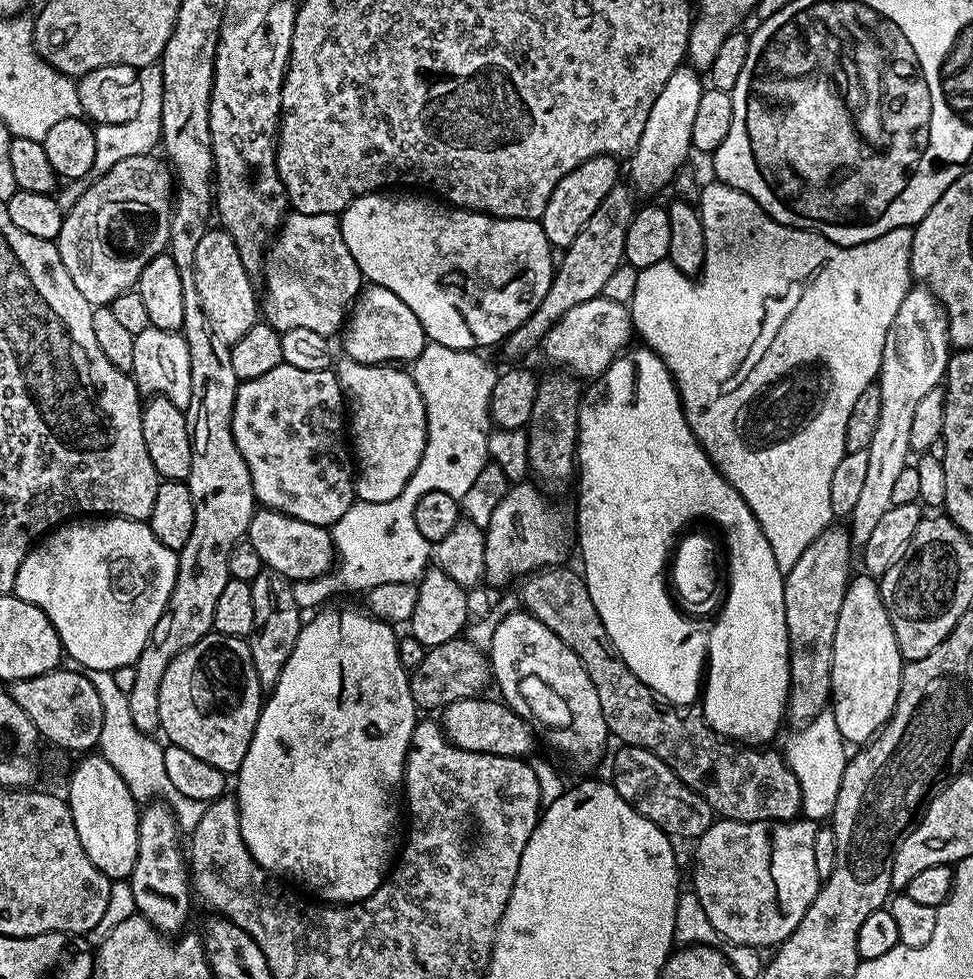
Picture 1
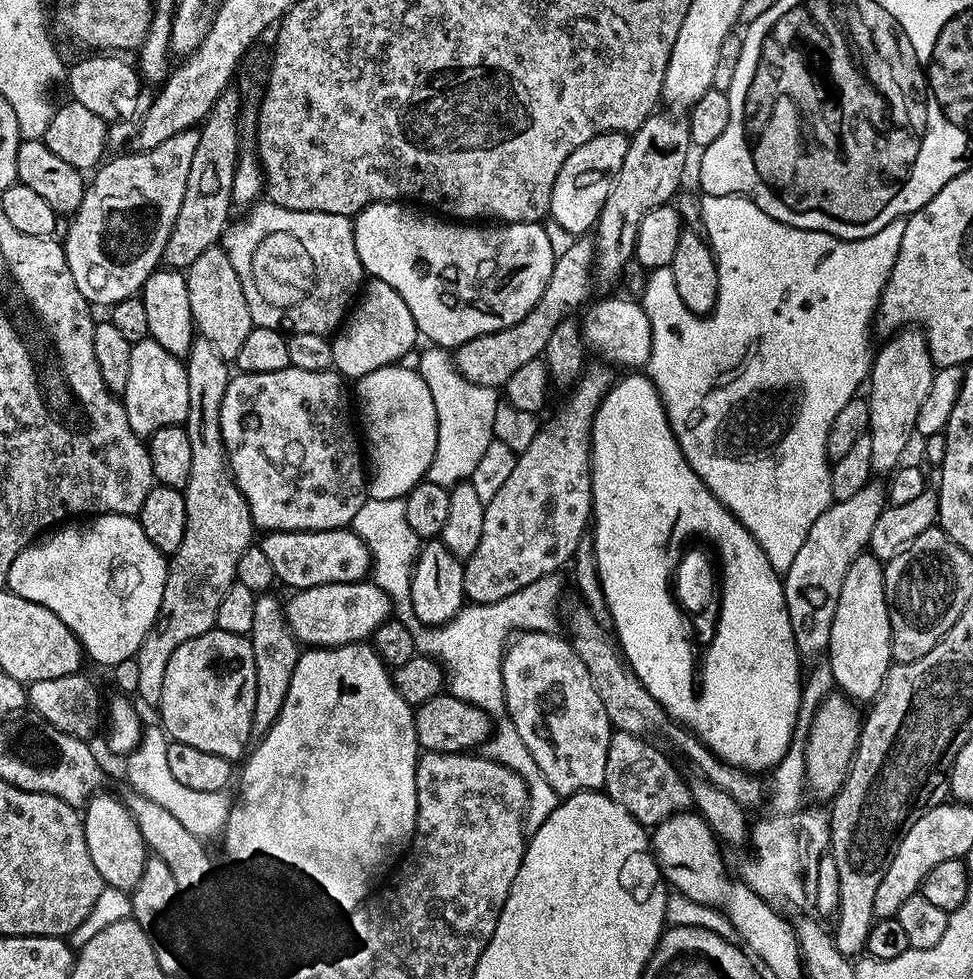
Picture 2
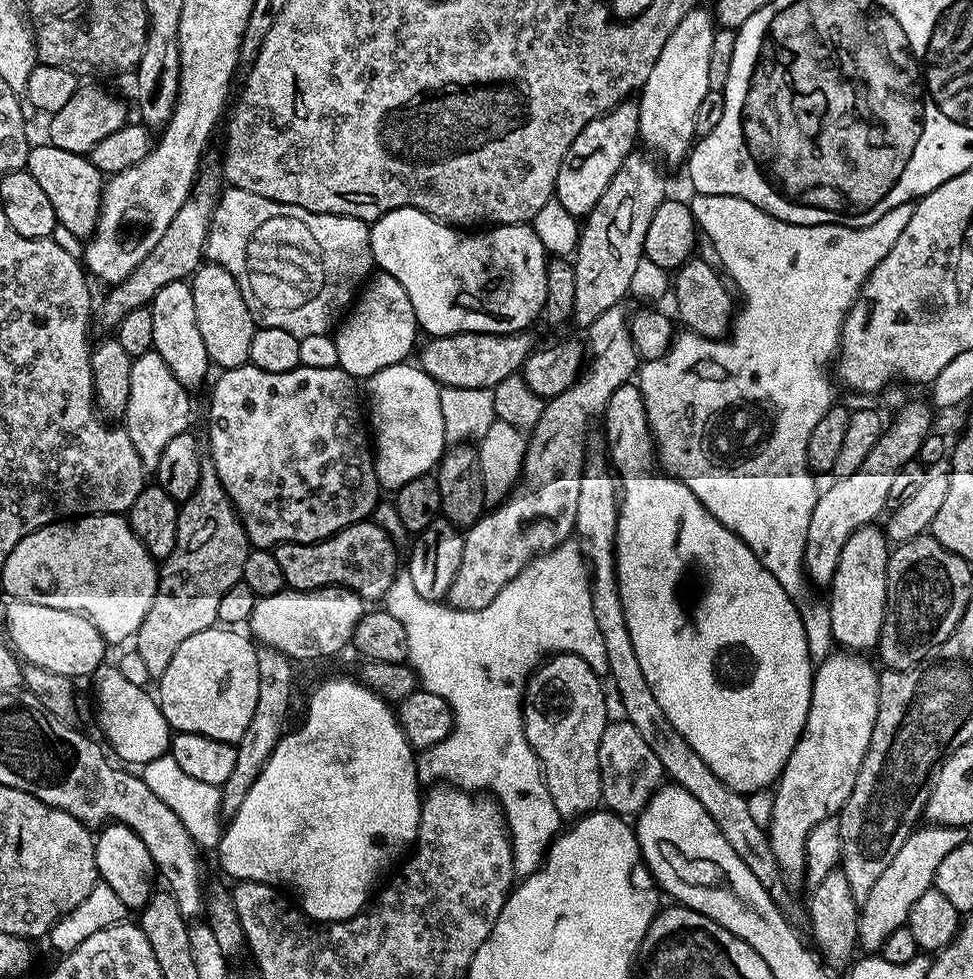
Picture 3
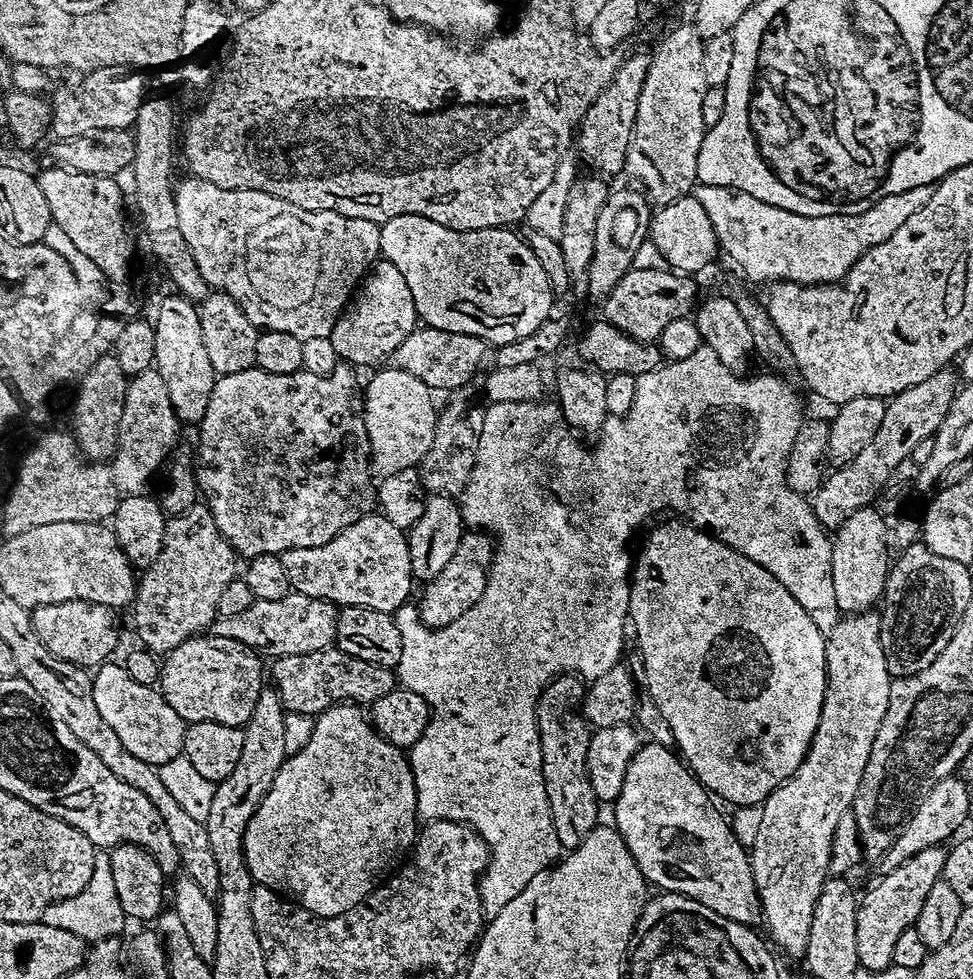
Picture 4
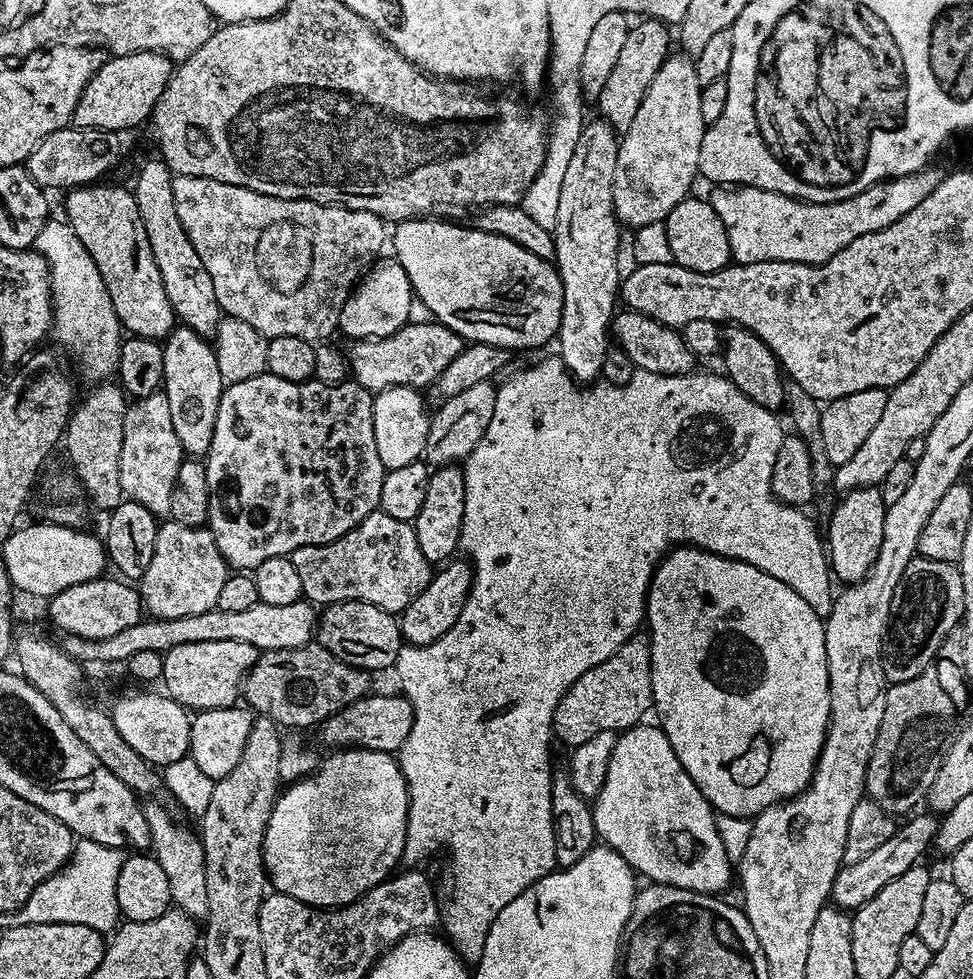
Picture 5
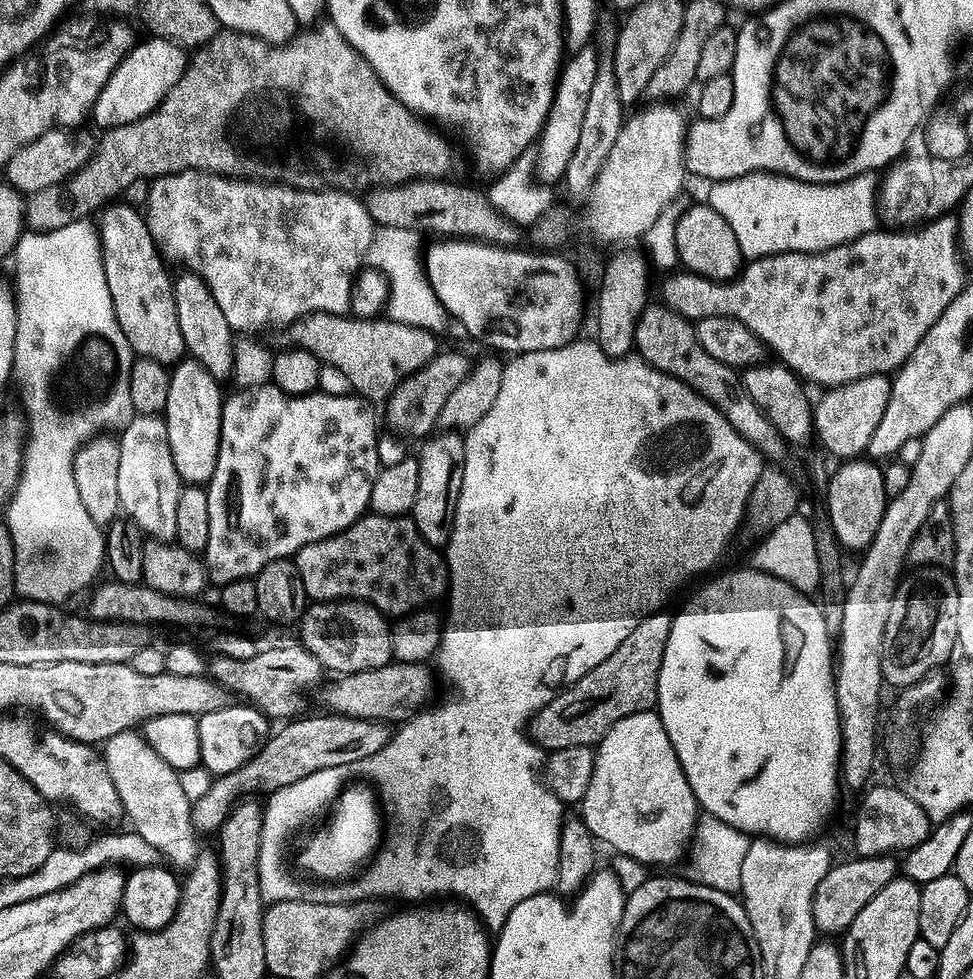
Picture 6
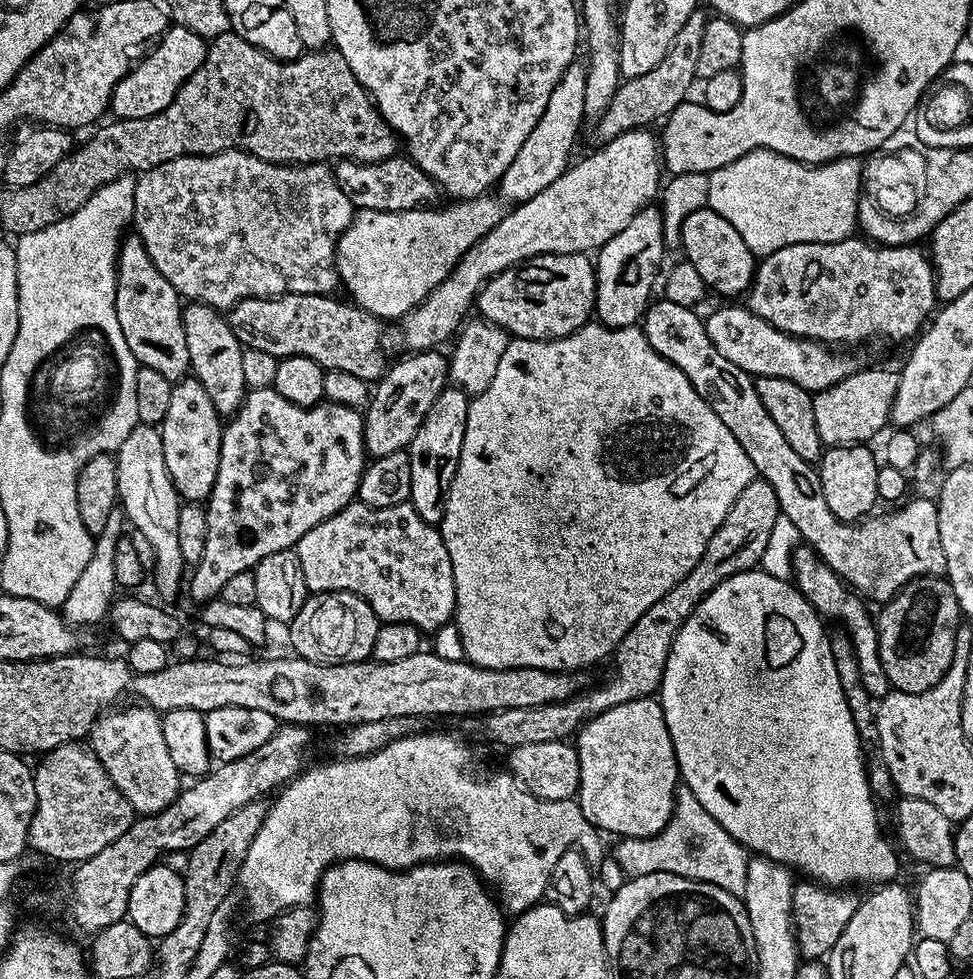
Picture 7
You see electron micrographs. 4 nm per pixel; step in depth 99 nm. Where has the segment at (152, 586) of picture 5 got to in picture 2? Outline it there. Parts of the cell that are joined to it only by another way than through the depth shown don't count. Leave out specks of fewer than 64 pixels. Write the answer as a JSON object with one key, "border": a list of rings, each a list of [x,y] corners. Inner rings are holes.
{"border":[[[197,335],[184,360],[184,368],[186,369],[186,387],[190,389],[190,410],[188,419],[182,425],[190,438],[190,478],[182,490],[186,502],[186,534],[182,538],[182,546],[178,546],[178,550],[171,553],[168,560],[166,586],[162,590],[162,606],[158,610],[152,629],[146,634],[142,646],[136,651],[134,657],[138,662],[139,675],[138,690],[135,695],[152,706],[159,705],[162,698],[162,682],[166,678],[166,666],[174,650],[178,650],[182,642],[190,642],[190,638],[198,638],[216,627],[222,594],[226,594],[226,590],[230,590],[230,586],[236,583],[238,558],[242,558],[242,550],[246,550],[254,542],[254,536],[252,536],[254,525],[250,506],[246,506],[246,498],[234,482],[222,442],[220,415],[222,414],[222,397],[226,394],[226,386],[230,379],[229,361],[224,360],[222,354],[218,354],[218,350],[214,350],[213,343],[206,337]]]}

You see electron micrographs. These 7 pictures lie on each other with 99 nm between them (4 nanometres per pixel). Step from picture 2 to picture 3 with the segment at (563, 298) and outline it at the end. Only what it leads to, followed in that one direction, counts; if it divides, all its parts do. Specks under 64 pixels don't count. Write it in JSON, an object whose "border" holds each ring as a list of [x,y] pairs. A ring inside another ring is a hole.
{"border":[[[531,331],[508,332],[505,336],[497,332],[455,332],[449,336],[434,336],[427,342],[424,349],[421,347],[419,368],[435,380],[437,384],[446,388],[465,388],[474,390],[475,388],[495,388],[502,378],[515,376],[521,371],[526,362],[526,358],[534,351]]]}

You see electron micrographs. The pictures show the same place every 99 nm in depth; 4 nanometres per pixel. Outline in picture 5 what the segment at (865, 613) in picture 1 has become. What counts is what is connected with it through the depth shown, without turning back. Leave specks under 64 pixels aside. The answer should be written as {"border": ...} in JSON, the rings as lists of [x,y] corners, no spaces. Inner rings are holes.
{"border":[[[879,487],[855,488],[852,492],[843,493],[835,501],[832,516],[826,525],[826,551],[830,557],[830,571],[837,581],[844,580],[845,585],[857,584],[874,566],[874,558],[878,558],[878,550],[882,547],[882,522],[886,520],[886,505],[880,497]]]}

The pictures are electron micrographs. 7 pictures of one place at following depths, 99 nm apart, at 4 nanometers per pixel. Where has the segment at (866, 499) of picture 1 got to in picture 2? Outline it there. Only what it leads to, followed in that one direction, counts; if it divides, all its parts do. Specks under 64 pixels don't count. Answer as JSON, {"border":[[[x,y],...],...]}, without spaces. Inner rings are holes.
{"border":[[[905,326],[895,334],[889,335],[888,340],[875,353],[870,369],[870,379],[866,384],[866,399],[870,410],[870,422],[866,435],[870,438],[870,454],[872,455],[873,473],[888,474],[901,463],[904,451],[908,448],[908,443],[914,440],[916,423],[918,422],[918,410],[922,410],[922,401],[926,399],[926,394],[930,391],[930,382],[934,375],[934,365],[932,354],[928,351],[928,340],[924,333],[916,326]]]}

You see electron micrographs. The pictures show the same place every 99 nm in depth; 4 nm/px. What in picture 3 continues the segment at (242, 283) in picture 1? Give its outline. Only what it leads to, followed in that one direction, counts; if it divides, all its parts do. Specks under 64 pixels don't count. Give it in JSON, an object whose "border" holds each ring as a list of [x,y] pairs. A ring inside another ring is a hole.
{"border":[[[211,262],[201,263],[200,267],[190,277],[192,293],[194,294],[194,314],[198,318],[198,331],[202,334],[202,343],[206,345],[206,354],[217,369],[241,368],[250,358],[250,342],[257,330],[257,323],[253,320],[250,310],[246,306],[246,298],[242,298],[242,290],[234,278],[222,267]]]}

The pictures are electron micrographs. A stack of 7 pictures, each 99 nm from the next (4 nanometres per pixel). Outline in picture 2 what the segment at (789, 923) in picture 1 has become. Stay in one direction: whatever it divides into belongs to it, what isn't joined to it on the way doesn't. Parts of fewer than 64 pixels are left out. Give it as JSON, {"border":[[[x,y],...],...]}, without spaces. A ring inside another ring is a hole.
{"border":[[[805,807],[794,814],[768,814],[765,820],[751,825],[750,845],[756,851],[756,860],[741,866],[739,875],[745,884],[773,906],[785,900],[792,908],[808,910],[816,903],[818,894],[818,862],[829,851],[832,821],[827,811]]]}

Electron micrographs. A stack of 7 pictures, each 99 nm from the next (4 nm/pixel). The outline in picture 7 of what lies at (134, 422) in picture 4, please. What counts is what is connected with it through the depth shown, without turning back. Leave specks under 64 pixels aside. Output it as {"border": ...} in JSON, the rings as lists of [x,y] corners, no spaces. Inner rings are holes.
{"border":[[[137,424],[134,430],[130,430],[130,438],[122,442],[115,457],[118,466],[119,503],[122,505],[122,511],[127,523],[135,531],[146,534],[146,538],[150,538],[150,546],[154,550],[156,559],[154,565],[156,592],[161,596],[159,597],[161,601],[172,600],[182,592],[182,585],[186,580],[186,565],[182,558],[182,550],[178,547],[178,514],[182,498],[176,493],[174,482],[166,470],[166,458],[162,454],[159,427]]]}

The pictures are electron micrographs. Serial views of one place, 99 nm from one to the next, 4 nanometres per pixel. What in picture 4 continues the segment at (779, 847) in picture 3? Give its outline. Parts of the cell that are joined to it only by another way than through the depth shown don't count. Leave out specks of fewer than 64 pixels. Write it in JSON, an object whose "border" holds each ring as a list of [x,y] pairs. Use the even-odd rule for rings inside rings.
{"border":[[[869,610],[841,615],[834,630],[827,632],[824,649],[826,688],[814,738],[810,742],[802,766],[798,766],[792,777],[779,784],[760,805],[762,823],[758,826],[758,838],[754,838],[750,849],[762,924],[763,927],[768,927],[767,939],[796,962],[803,961],[806,954],[814,906],[818,902],[818,894],[822,894],[824,881],[830,876],[828,867],[838,818],[850,811],[854,794],[858,794],[858,782],[862,782],[862,770],[866,770],[870,746],[874,746],[878,726],[882,726],[882,718],[886,715],[886,705],[890,703],[890,686],[894,679],[886,670],[886,658],[882,654],[879,611]]]}

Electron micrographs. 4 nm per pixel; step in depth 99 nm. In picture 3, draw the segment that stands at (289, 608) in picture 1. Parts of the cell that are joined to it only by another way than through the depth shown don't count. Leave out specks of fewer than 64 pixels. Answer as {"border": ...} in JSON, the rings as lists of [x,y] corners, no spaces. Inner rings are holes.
{"border":[[[257,647],[258,654],[258,702],[254,705],[254,718],[250,718],[250,726],[246,726],[246,734],[242,734],[236,745],[234,771],[220,788],[220,811],[225,817],[232,817],[242,806],[246,794],[250,794],[250,786],[258,778],[258,774],[266,766],[274,746],[278,746],[281,736],[285,735],[284,723],[288,720],[288,707],[292,704],[292,686],[296,678],[294,661],[286,654],[273,648]]]}

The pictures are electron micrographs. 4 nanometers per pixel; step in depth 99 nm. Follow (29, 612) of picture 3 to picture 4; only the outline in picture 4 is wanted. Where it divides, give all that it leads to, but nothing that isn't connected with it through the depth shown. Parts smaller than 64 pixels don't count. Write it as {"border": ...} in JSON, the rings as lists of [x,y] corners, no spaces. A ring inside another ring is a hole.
{"border":[[[67,600],[66,602],[43,604],[31,609],[31,613],[34,630],[46,646],[46,650],[50,650],[50,654],[71,664],[79,664],[85,670],[95,669],[111,657],[108,655],[112,652],[112,631],[116,628],[117,613],[107,608],[105,604],[95,604],[90,600]]]}

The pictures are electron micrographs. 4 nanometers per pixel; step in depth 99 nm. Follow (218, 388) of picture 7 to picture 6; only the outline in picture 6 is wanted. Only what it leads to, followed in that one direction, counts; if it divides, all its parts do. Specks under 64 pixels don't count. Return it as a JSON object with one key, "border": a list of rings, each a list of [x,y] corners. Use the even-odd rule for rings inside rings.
{"border":[[[187,270],[181,271],[181,276],[178,275],[172,281],[172,293],[174,294],[174,310],[178,310],[178,327],[182,329],[182,342],[184,343],[184,351],[193,360],[197,360],[202,366],[206,366],[206,370],[210,375],[217,378],[231,377],[232,367],[234,366],[234,352],[232,346],[234,343],[234,330],[230,326],[230,322],[226,322],[226,314],[222,314],[222,309],[218,307],[218,302],[214,302],[214,294],[210,294],[210,290],[206,286],[206,282],[196,272],[189,272]]]}

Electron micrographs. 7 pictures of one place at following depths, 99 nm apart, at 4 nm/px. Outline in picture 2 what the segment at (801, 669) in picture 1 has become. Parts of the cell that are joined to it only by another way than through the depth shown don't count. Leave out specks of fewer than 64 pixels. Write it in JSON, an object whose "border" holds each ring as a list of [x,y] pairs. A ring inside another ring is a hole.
{"border":[[[870,482],[845,500],[838,500],[818,514],[818,522],[810,526],[810,534],[806,534],[806,542],[798,550],[798,555],[790,565],[790,570],[783,573],[784,597],[786,610],[790,614],[790,630],[794,630],[794,646],[800,655],[801,665],[811,666],[821,663],[828,651],[830,642],[830,626],[834,622],[834,610],[838,610],[838,594],[842,594],[842,582],[846,578],[846,570],[850,570],[850,562],[858,558],[868,548],[870,534],[874,534],[874,522],[878,522],[878,514],[886,507],[886,488],[883,483]]]}

